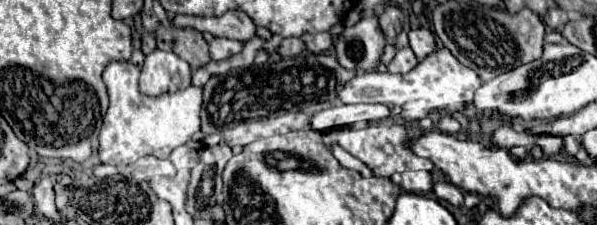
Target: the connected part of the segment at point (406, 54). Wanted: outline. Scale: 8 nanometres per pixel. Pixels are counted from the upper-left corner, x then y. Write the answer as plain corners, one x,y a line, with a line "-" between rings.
405,46
405,48
397,48
397,54
395,54
395,58
387,64
387,70
391,72
391,74
397,74
397,72
409,72
411,68
415,68
415,64
417,64
417,58
415,58
415,54
413,54
413,50
409,48
409,46

